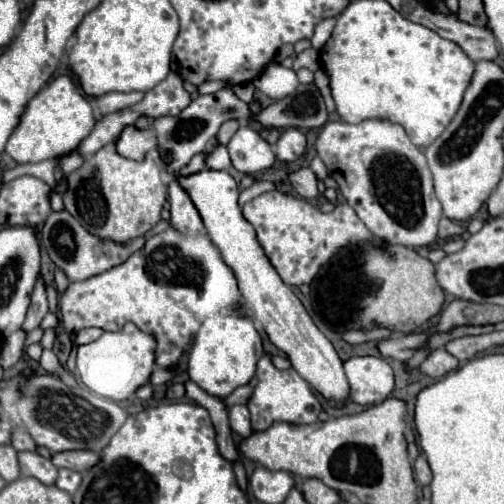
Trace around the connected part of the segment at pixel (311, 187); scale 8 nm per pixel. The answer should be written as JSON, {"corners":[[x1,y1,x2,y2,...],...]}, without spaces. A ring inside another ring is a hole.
{"corners":[[301,168,297,172,293,172,289,176,293,188,297,190,297,194,305,200,315,200,319,198,319,190,317,190,317,178,313,174,311,168]]}

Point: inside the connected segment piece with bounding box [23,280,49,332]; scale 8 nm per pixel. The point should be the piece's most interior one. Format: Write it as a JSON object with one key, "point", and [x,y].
{"point":[38,309]}

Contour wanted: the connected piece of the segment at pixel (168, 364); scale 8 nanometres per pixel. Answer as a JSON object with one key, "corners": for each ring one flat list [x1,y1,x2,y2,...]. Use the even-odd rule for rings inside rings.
{"corners":[[167,228,161,234,147,238,147,244,129,256,127,262,93,276,83,282,69,284,67,292,59,298,61,322,67,334,77,334,83,328,101,328,105,332,119,332,127,322,133,322,141,332,147,332,155,338,155,364,159,368,175,370,183,352,189,350,193,336,197,334,203,318,217,314,245,314,243,296,239,292,239,284,235,280,233,270,223,260,219,248,211,242,207,232,199,232,195,236,187,236,177,232,175,228]]}

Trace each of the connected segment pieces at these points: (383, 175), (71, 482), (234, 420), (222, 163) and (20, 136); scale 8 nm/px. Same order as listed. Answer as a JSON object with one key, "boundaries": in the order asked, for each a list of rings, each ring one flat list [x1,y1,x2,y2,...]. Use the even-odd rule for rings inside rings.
{"boundaries":[[[365,120,359,124,327,122,315,142,329,176,337,180,347,204,363,224,381,240,407,248,431,246,443,216,433,190,433,176,425,154,411,144,409,136,387,120]],[[65,468,59,470,59,478,57,478,57,484,55,484,57,488,65,490,67,494,73,494,79,488,79,484,81,484,79,472,71,472,71,470,65,470]],[[235,405,228,409,229,424,232,431,243,438,251,435,250,413,247,406]],[[217,146,215,150,207,152,205,168,209,168,209,170,227,170,229,166,231,166,231,160,229,160,229,154,227,154,225,146]],[[59,76,49,82,33,100,29,100,19,126,7,142,5,152,15,158,17,164,57,158,75,150,89,136,93,126,95,118,91,112,91,104,85,100,85,96,81,96,69,76]]]}

